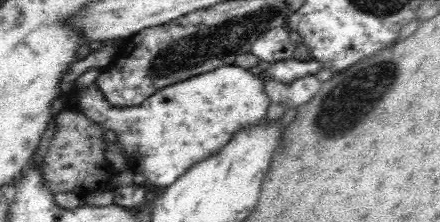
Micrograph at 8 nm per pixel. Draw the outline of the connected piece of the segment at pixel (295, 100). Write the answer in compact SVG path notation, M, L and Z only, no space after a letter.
M263 73L263 89L272 103L283 103L286 107L295 107L307 103L321 87L315 75L305 75L290 84L284 84Z

